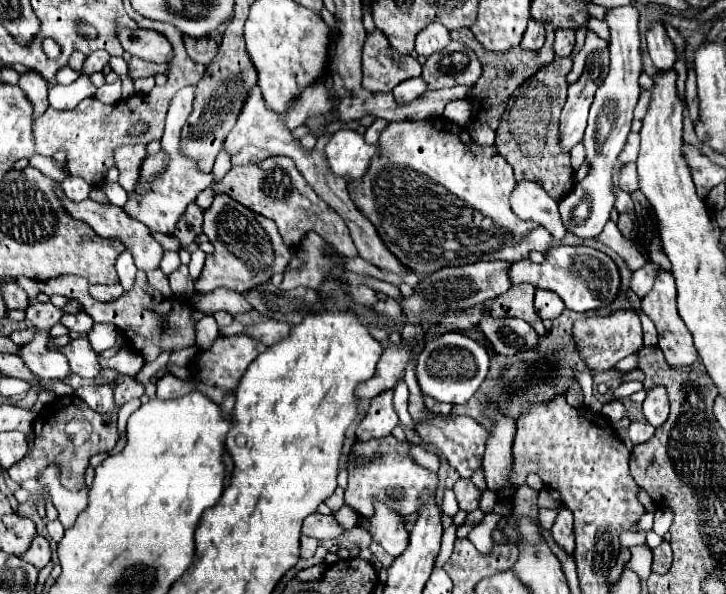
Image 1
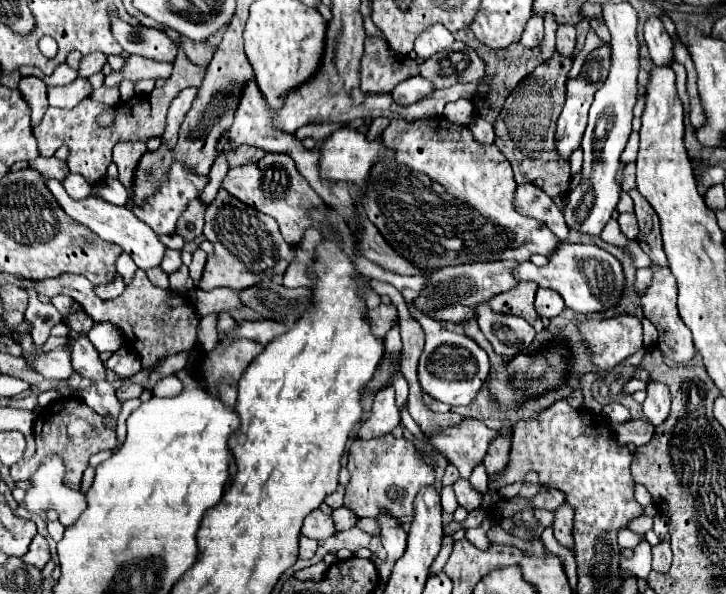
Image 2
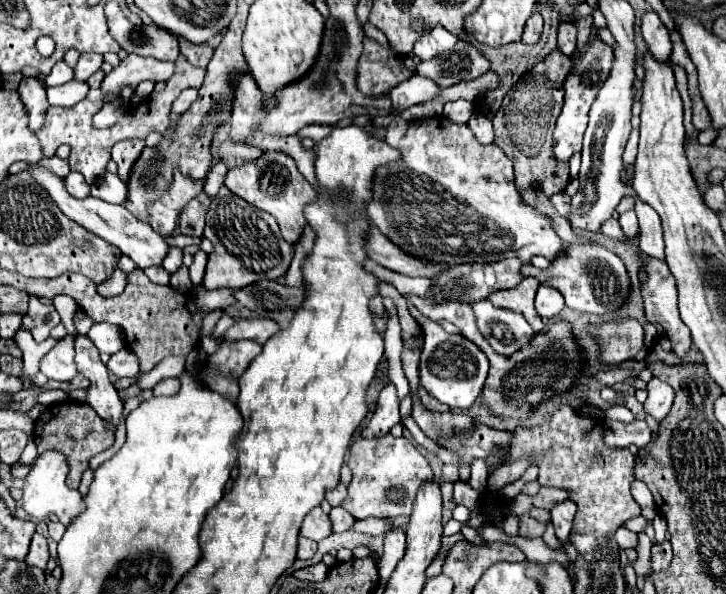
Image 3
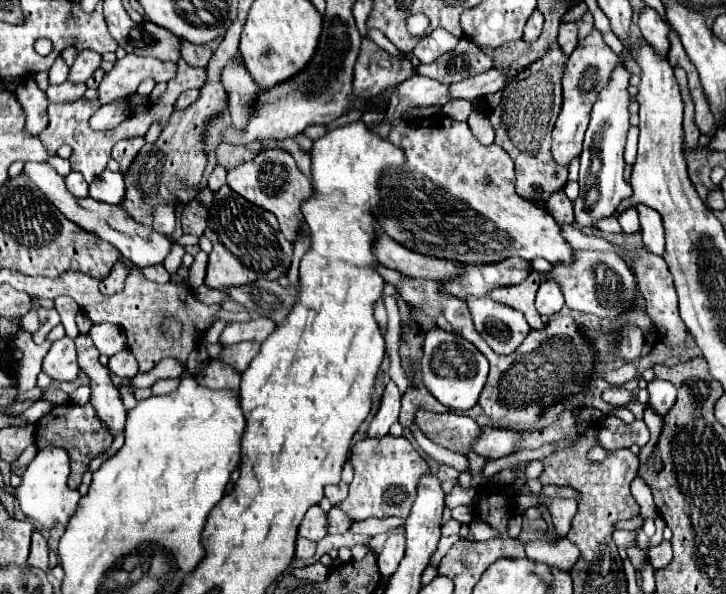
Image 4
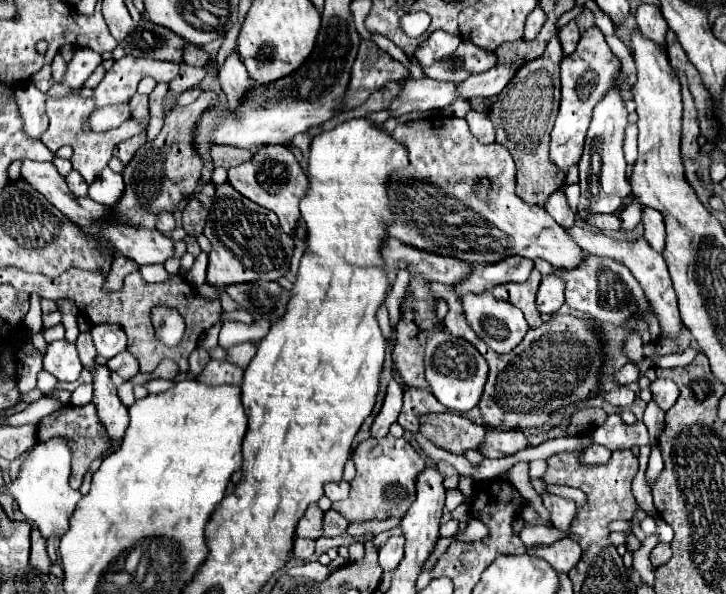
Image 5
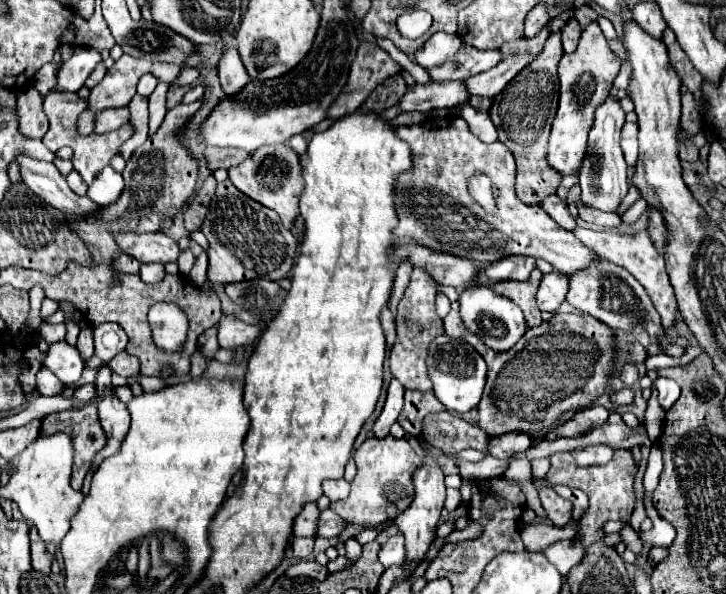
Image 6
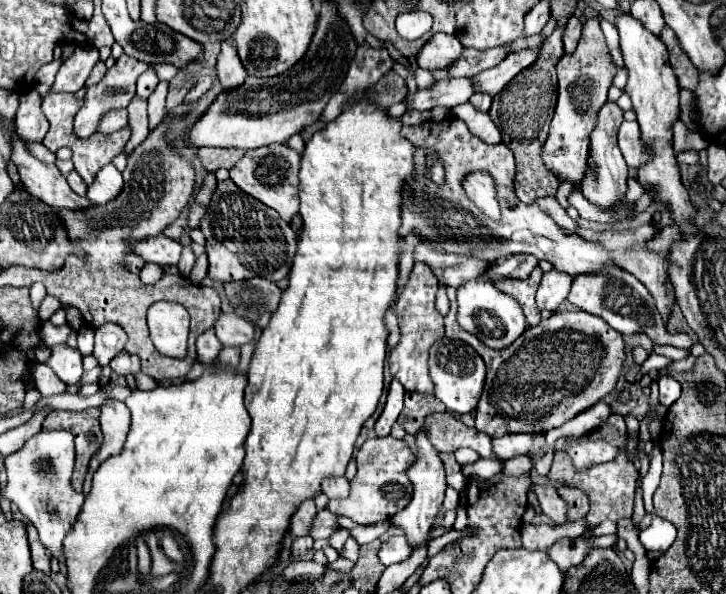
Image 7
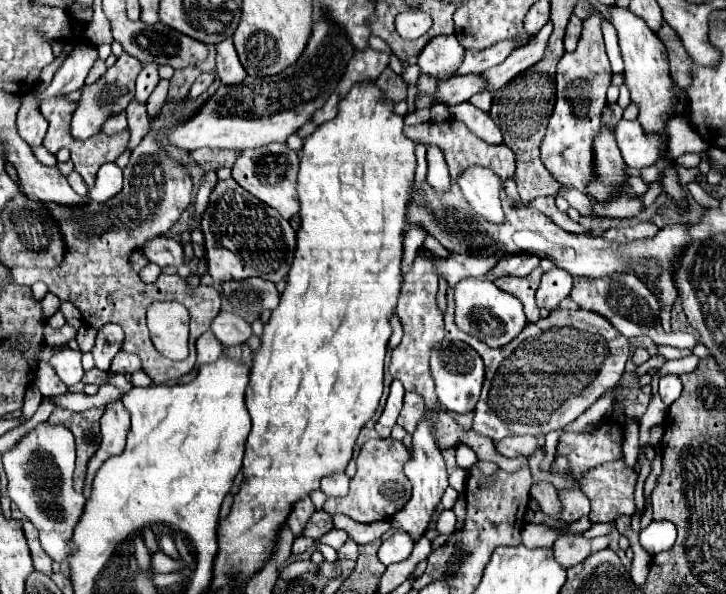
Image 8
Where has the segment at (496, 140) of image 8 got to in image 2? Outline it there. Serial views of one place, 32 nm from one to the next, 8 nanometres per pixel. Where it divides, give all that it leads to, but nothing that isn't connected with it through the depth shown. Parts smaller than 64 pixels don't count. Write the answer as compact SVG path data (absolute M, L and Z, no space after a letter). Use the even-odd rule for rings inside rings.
M474 118L468 128L470 128L476 142L480 142L480 144L492 144L494 142L494 128L486 120L476 120Z

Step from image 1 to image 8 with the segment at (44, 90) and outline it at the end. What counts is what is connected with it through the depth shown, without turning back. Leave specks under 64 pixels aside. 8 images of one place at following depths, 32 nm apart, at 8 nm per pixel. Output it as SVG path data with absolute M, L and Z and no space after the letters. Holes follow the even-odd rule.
M28 92L26 96L22 96L16 128L28 146L42 144L44 134L48 130L48 122L40 112L40 100L36 98L36 92Z

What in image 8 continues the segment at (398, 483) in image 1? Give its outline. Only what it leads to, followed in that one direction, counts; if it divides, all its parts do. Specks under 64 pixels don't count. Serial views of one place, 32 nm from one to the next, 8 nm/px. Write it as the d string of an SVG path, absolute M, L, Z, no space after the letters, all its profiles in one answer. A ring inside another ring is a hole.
M374 438L368 440L358 452L358 472L350 482L350 492L344 498L328 498L324 510L330 514L346 514L354 522L372 524L380 520L390 520L404 504L410 500L412 486L404 474L404 464L410 460L410 450L404 442L394 438Z

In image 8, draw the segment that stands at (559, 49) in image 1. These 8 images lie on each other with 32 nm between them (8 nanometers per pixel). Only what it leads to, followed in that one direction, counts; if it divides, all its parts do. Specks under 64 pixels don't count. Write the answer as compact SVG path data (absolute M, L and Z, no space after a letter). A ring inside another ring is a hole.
M572 14L570 22L568 22L568 28L566 28L566 34L564 34L566 52L574 52L576 50L576 44L580 40L580 30L582 30L582 20Z

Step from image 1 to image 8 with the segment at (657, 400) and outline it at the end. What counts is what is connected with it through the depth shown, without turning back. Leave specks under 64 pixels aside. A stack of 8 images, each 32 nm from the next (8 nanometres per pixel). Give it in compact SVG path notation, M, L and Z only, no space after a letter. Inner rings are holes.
M666 374L660 378L660 398L666 406L670 406L682 392L682 384L676 374Z

